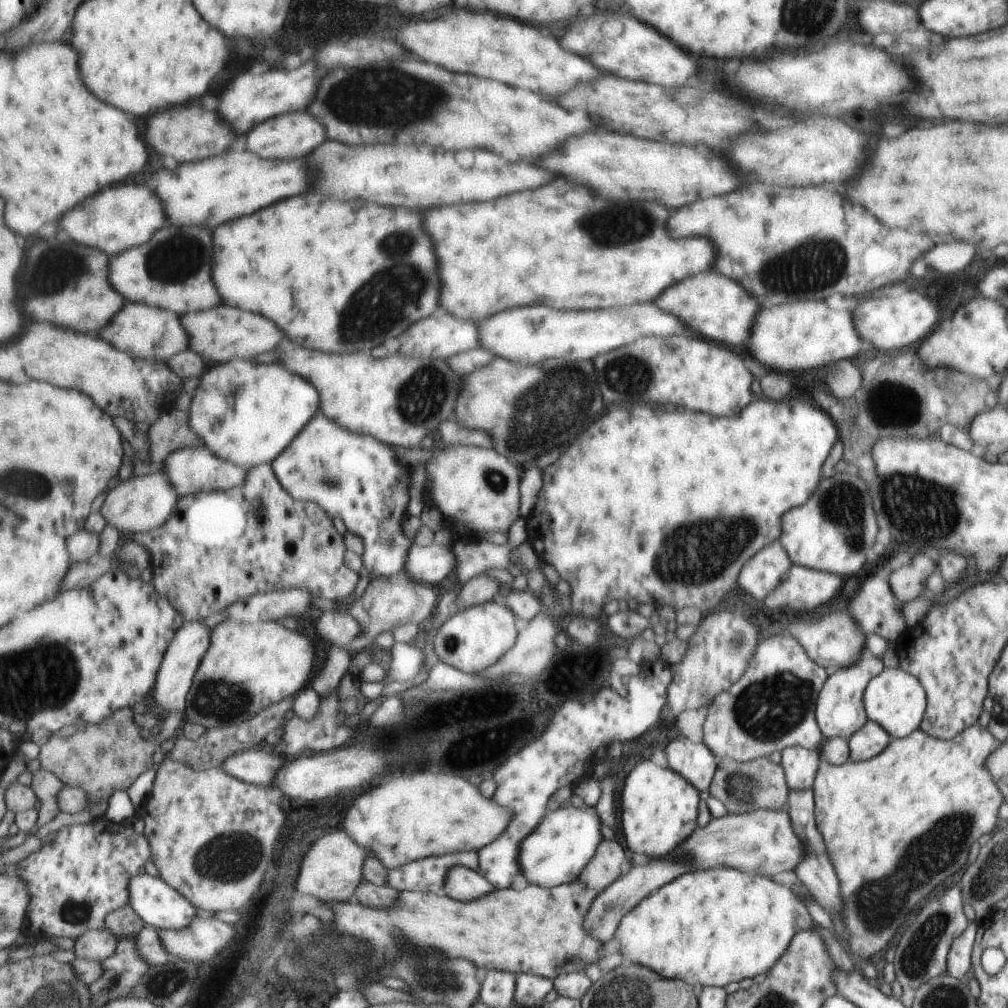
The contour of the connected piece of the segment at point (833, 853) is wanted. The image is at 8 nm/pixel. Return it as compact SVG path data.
M969 726L968 729L963 730L956 737L951 740L940 740L939 738L933 738L929 734L925 734L923 730L916 729L908 737L901 739L891 739L887 747L877 756L869 758L865 761L854 762L848 761L844 764L834 766L825 762L825 760L819 759L817 764L817 774L813 778L812 796L814 801L814 820L817 832L821 834L821 841L823 847L828 854L829 862L835 870L835 876L839 880L839 888L841 888L841 898L845 900L843 902L843 916L841 916L841 910L837 912L837 916L828 914L833 922L833 928L835 932L847 942L849 946L849 952L853 956L853 961L857 958L871 958L873 954L881 952L879 948L883 948L889 938L893 936L893 932L903 924L905 916L915 908L915 904L919 904L919 900L923 900L937 884L941 884L945 878L953 876L957 870L961 870L967 862L967 850L969 850L969 844L975 842L981 834L989 834L991 828L995 826L995 820L997 820L997 806L1001 804L1003 796L999 788L995 788L993 784L993 778L989 774L989 770L985 770L985 760L1001 746L1001 742L995 739L987 728L977 726Z

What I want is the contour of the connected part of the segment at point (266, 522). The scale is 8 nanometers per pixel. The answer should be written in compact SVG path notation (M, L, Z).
M264 464L249 469L246 482L243 482L239 487L234 487L227 491L205 492L181 498L181 502L177 504L176 513L169 518L169 522L165 526L145 533L135 533L132 540L147 546L151 550L151 556L153 556L151 566L154 578L153 584L157 588L157 592L164 595L165 598L170 598L173 606L177 606L177 610L181 614L186 614L186 621L203 621L204 618L211 616L211 614L224 612L225 609L235 602L244 601L254 595L263 595L279 590L300 589L316 597L336 601L339 604L353 600L353 595L361 576L345 565L344 559L347 552L345 550L345 540L339 534L339 530L335 528L332 519L328 512L319 504L292 498L289 492L285 491L284 487L280 484L280 480L277 479L272 466Z

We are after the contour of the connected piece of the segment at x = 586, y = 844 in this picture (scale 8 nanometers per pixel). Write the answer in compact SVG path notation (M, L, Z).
M565 806L551 810L520 844L518 872L529 885L541 888L568 884L579 878L601 840L600 820L593 807L578 809Z

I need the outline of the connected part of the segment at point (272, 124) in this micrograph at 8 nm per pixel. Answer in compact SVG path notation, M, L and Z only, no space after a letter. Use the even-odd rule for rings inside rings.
M293 112L293 114L283 114L277 118L271 118L269 122L263 122L261 126L255 126L251 134L247 134L247 148L259 154L261 158L271 158L271 160L293 160L293 158L303 158L311 150L315 150L321 142L325 142L325 128L319 120L315 120L307 112Z

